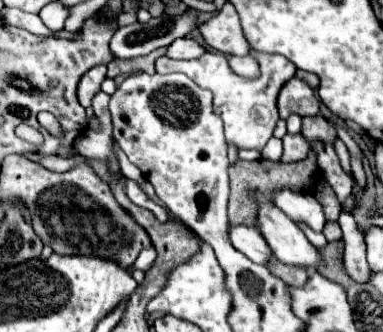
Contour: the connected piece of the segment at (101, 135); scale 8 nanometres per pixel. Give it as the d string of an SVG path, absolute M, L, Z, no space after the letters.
M100 91L92 99L92 109L98 119L98 129L96 131L86 131L80 133L74 141L74 147L80 151L80 155L88 161L88 165L94 169L94 173L110 185L112 177L120 179L122 171L118 165L118 157L112 149L112 121L110 121L110 111L108 111L108 101L110 95Z

